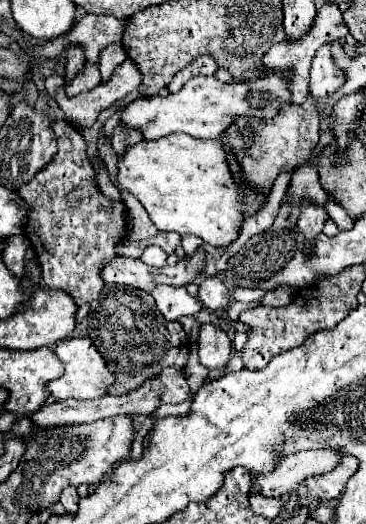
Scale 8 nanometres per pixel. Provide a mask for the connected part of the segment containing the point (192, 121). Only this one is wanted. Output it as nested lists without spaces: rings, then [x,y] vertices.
[[[267,75],[257,79],[255,83],[221,83],[215,77],[195,77],[189,79],[179,93],[167,97],[137,97],[131,101],[123,115],[121,123],[133,129],[141,129],[145,139],[159,139],[171,133],[187,133],[199,139],[219,139],[227,127],[235,121],[235,117],[259,117],[259,119],[273,119],[283,105],[291,103],[291,89],[287,81]]]

